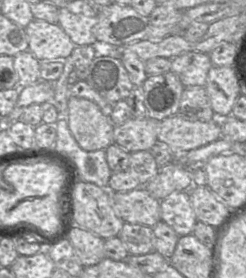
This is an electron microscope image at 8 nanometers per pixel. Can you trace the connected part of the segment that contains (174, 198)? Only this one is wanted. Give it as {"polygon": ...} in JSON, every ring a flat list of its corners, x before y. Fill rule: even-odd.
{"polygon":[[173,192,161,200,161,219,170,225,179,236,192,234,198,220,189,192]]}

